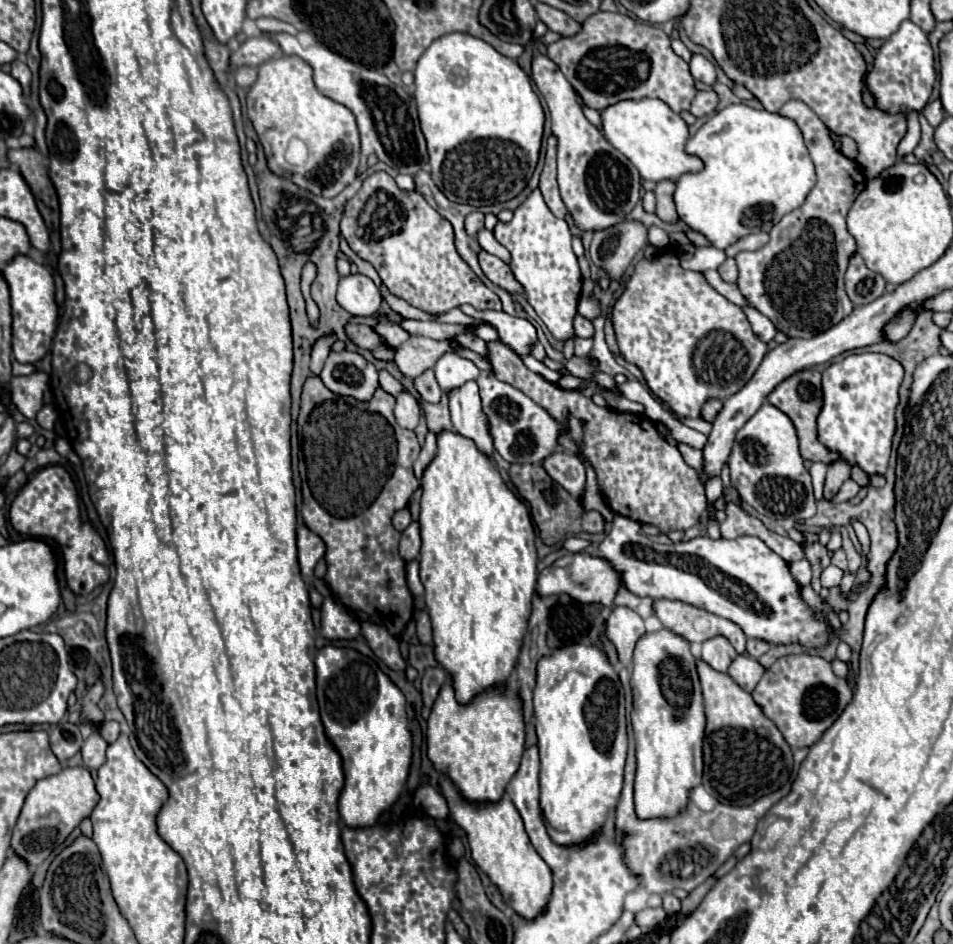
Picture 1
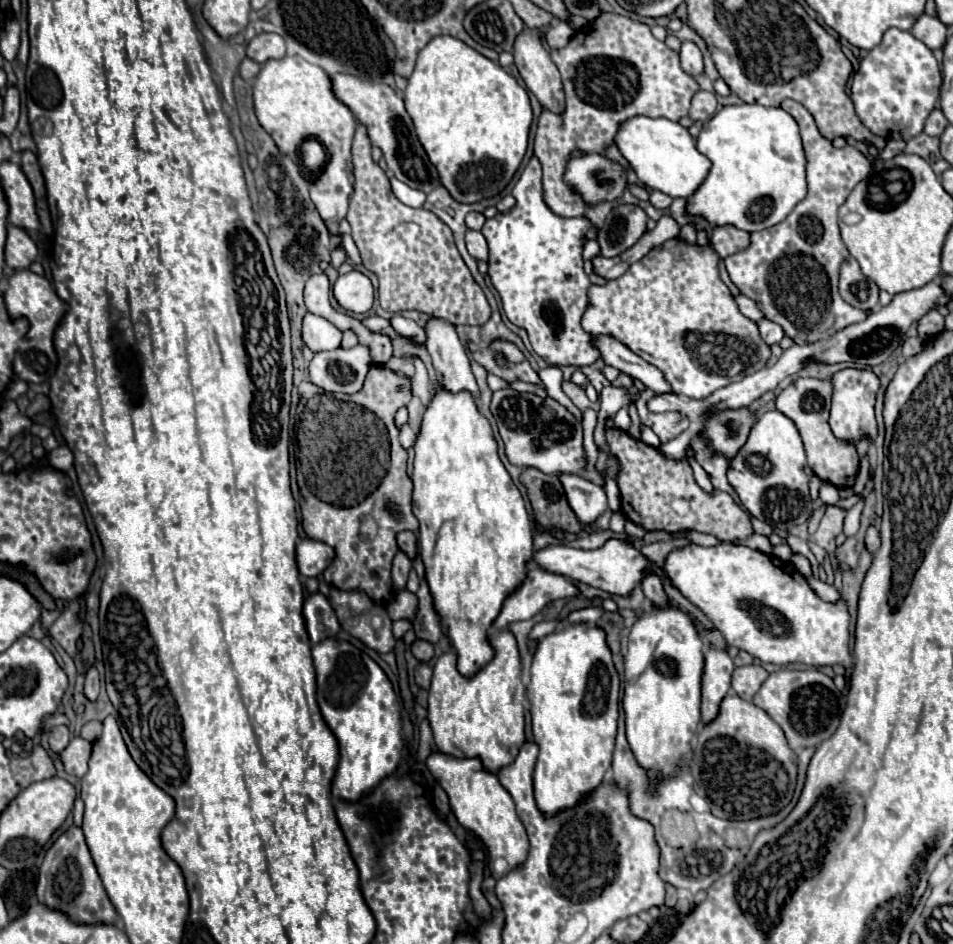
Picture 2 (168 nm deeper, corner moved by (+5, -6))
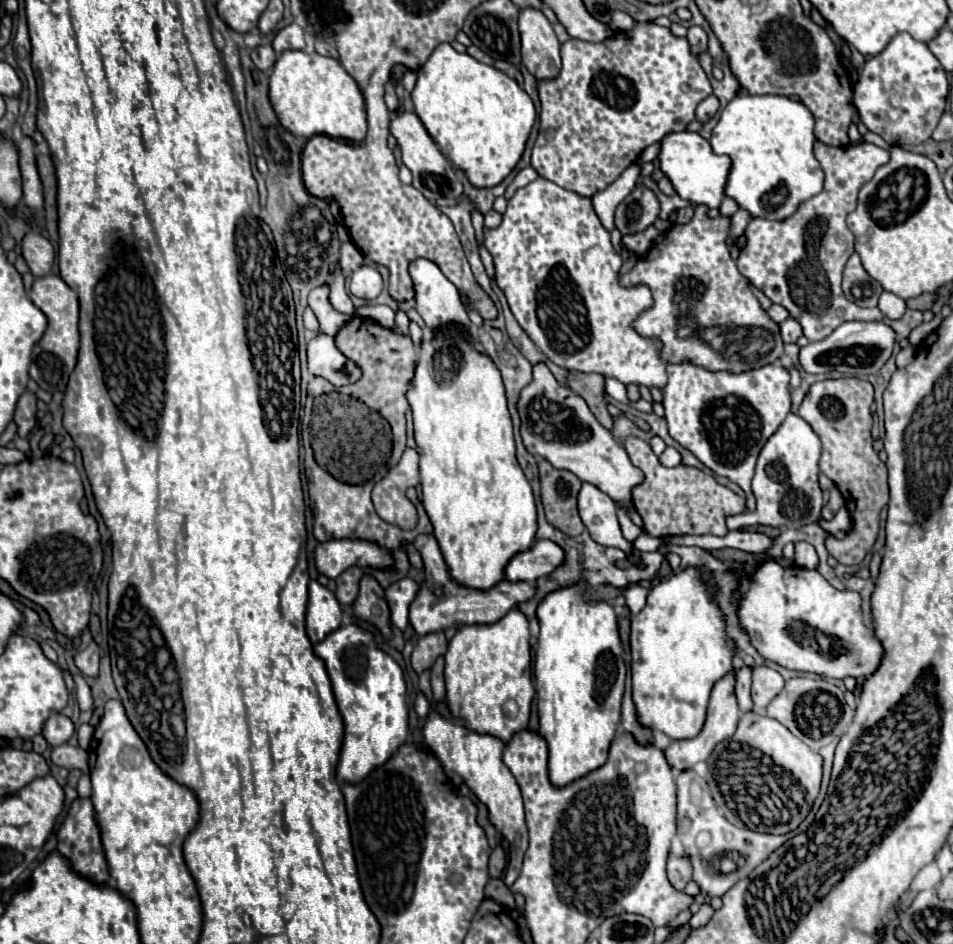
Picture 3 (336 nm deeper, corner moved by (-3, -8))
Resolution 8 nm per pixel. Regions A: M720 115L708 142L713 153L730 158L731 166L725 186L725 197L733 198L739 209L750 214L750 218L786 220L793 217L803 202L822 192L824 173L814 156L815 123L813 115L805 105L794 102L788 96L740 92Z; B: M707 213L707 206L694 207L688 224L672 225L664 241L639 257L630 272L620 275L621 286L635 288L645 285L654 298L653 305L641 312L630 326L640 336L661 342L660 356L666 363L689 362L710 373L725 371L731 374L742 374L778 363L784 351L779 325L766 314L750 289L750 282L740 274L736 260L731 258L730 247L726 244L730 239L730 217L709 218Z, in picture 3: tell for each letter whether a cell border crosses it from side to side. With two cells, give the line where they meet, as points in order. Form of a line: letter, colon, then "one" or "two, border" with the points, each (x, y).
A: one
B: one

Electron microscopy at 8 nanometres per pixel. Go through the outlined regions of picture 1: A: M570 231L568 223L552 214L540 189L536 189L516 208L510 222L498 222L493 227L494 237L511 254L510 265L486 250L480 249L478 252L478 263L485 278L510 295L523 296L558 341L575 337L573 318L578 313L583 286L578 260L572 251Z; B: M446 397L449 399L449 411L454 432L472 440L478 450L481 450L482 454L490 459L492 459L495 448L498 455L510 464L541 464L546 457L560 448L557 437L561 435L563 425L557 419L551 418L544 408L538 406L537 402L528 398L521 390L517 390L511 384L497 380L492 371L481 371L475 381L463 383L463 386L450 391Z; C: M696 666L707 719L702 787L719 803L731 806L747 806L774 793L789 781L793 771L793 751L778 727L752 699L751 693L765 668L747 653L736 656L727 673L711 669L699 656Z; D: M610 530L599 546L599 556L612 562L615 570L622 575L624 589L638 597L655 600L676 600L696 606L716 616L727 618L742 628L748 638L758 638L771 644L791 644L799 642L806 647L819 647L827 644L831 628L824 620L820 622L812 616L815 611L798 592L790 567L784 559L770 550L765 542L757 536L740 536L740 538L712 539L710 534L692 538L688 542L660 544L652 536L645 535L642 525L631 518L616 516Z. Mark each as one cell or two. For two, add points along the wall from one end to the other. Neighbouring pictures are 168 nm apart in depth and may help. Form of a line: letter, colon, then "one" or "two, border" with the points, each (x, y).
A: two, border (509, 265), (514, 278), (522, 287), (523, 295)
B: two, border (475, 380), (481, 409), (484, 412), (488, 433), (494, 447)
C: two, border (726, 673), (738, 684), (750, 693)
D: one

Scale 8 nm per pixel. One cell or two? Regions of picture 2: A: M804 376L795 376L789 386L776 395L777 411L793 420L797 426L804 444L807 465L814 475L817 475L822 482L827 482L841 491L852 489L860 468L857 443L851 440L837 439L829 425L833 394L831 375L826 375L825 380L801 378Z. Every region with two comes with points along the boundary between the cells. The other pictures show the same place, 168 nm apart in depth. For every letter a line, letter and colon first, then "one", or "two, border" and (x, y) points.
A: one

